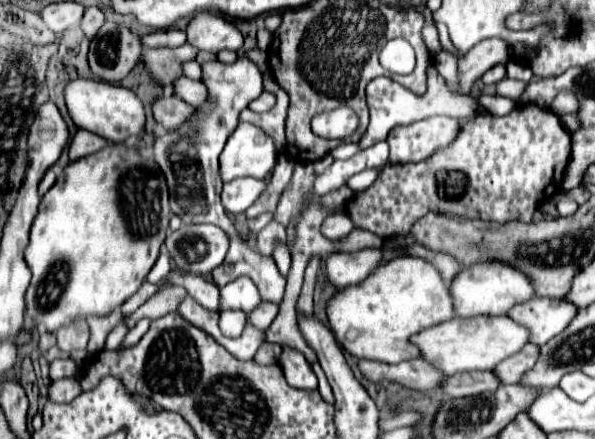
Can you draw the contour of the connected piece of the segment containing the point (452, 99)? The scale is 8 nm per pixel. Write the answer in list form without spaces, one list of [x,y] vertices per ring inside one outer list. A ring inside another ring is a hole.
[[[430,67],[430,71],[428,71],[428,91],[424,95],[416,95],[416,93],[404,89],[402,85],[394,83],[390,77],[376,77],[376,79],[372,79],[368,83],[366,97],[368,97],[368,109],[370,109],[370,125],[368,125],[368,129],[364,133],[364,137],[360,139],[362,149],[368,149],[374,143],[386,139],[390,129],[396,127],[396,125],[410,125],[414,121],[428,119],[432,115],[446,115],[446,117],[454,117],[458,121],[474,119],[478,115],[490,115],[490,111],[486,111],[470,95],[452,93],[450,85],[438,75],[438,71],[434,67]]]

